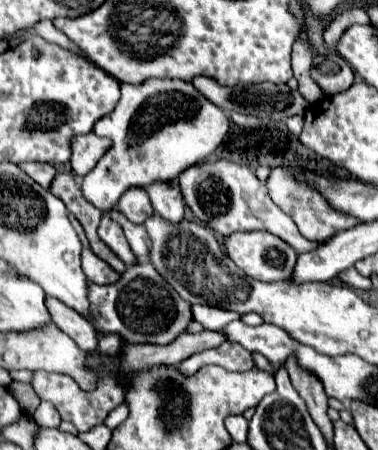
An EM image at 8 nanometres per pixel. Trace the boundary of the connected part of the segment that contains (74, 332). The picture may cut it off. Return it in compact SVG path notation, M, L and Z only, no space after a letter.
M48 298L48 310L52 314L54 324L64 334L68 334L80 346L80 350L86 350L86 352L96 350L96 346L98 346L98 332L94 330L92 324L88 324L88 320L84 320L80 314L76 314L72 308L64 306L56 298Z

